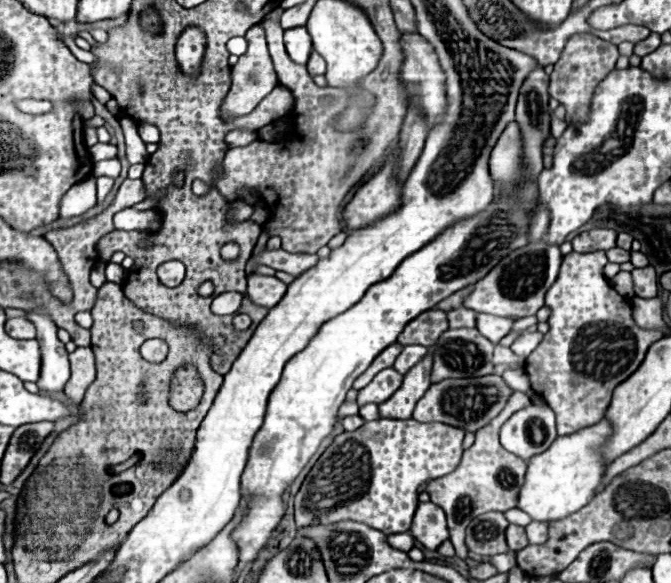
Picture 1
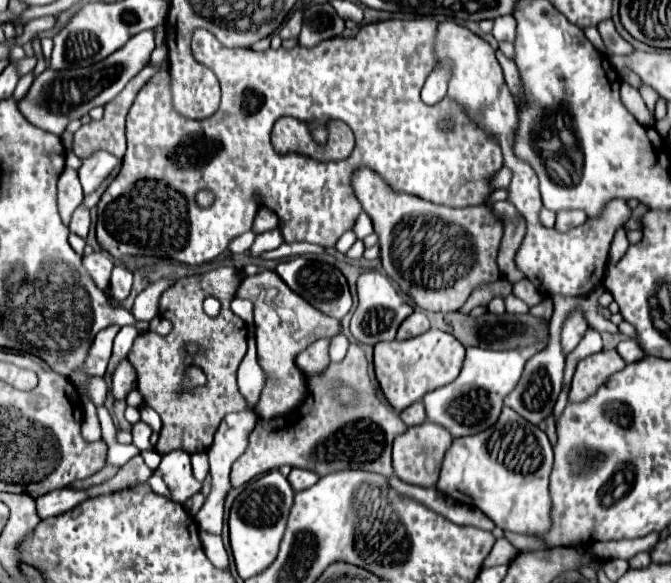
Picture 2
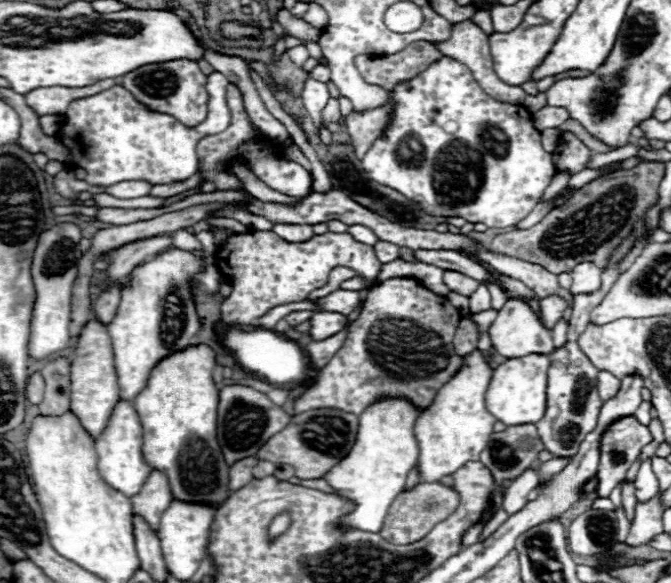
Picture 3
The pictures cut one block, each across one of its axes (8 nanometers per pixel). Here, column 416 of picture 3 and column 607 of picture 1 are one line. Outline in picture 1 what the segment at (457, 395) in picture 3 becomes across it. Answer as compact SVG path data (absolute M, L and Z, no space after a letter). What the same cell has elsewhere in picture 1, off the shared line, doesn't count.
M606 418L570 436L558 436L546 452L530 458L526 482L518 498L518 508L530 514L532 520L550 522L564 518L566 514L572 514L574 510L586 506L586 502L590 502L606 472L604 456L598 450L602 450L602 446L610 436L612 436L612 426Z

